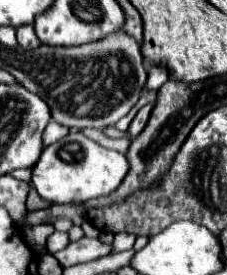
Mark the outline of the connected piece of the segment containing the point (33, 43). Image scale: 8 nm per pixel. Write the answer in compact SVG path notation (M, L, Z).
M23 25L17 29L17 41L23 49L37 49L41 43L39 39L35 37L35 29L33 25Z

